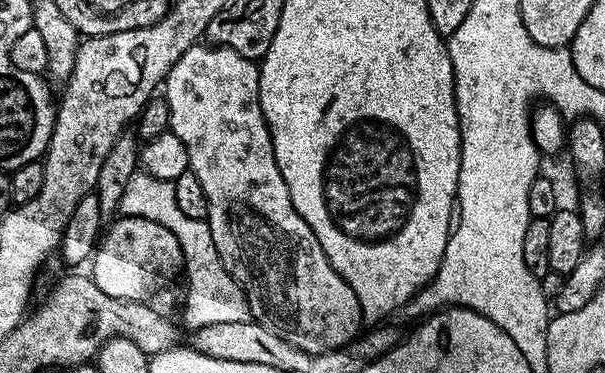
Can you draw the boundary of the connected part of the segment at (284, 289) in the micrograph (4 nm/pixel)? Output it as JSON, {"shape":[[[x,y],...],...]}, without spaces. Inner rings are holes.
{"shape":[[[200,42],[193,45],[189,50],[185,50],[185,54],[181,54],[181,58],[177,58],[177,62],[171,67],[167,75],[166,88],[165,99],[170,120],[169,131],[176,135],[187,147],[189,171],[201,182],[201,190],[205,190],[205,198],[207,199],[206,222],[209,230],[212,231],[214,245],[217,246],[217,252],[220,255],[221,262],[224,263],[225,270],[239,284],[242,299],[245,301],[246,307],[247,304],[251,307],[250,315],[253,319],[261,326],[273,330],[273,334],[285,338],[285,342],[293,342],[293,346],[310,352],[328,352],[355,339],[360,331],[361,309],[359,299],[357,294],[353,294],[353,290],[341,278],[341,274],[337,274],[337,270],[329,262],[325,250],[321,250],[321,242],[317,242],[317,234],[313,234],[313,230],[309,230],[305,218],[301,218],[301,214],[297,214],[297,210],[289,198],[289,186],[285,186],[285,178],[281,178],[281,170],[277,166],[273,154],[271,132],[267,128],[263,111],[259,105],[259,64],[241,54],[237,54],[229,47],[208,46],[206,43]]]}

